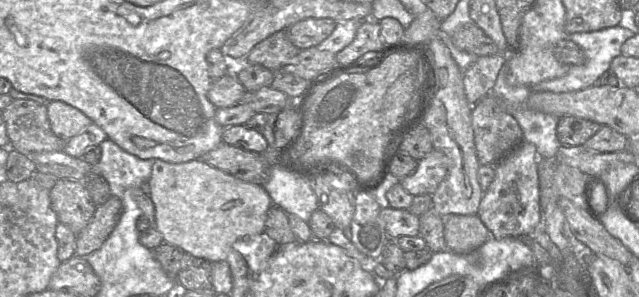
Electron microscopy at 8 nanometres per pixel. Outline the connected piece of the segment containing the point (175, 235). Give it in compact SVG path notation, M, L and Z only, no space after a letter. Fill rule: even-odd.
M156 159L149 187L149 196L155 206L154 226L162 234L164 242L210 262L226 261L232 244L239 238L263 233L267 213L273 206L263 186L240 180L200 159L184 163Z

